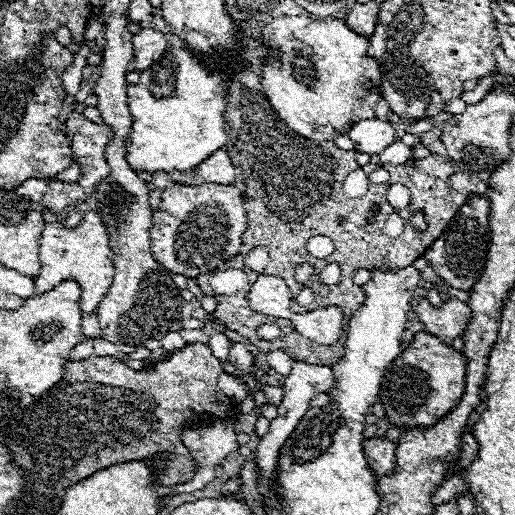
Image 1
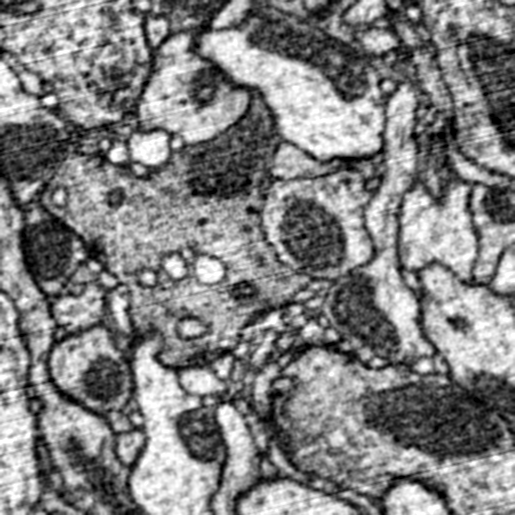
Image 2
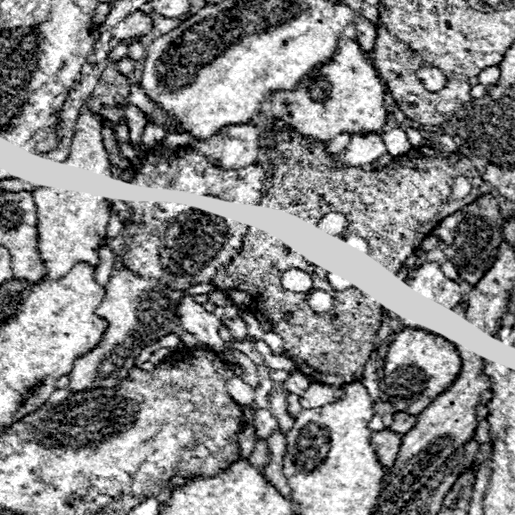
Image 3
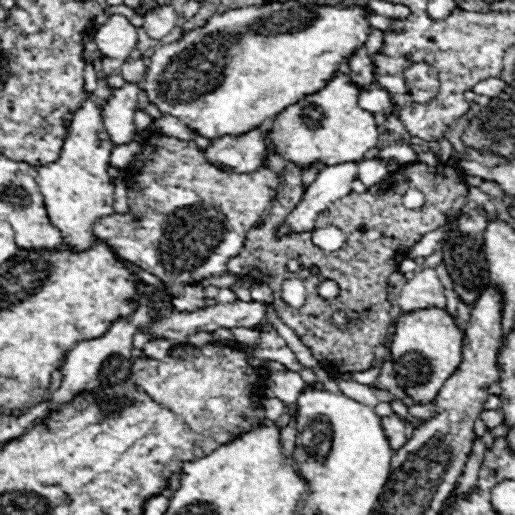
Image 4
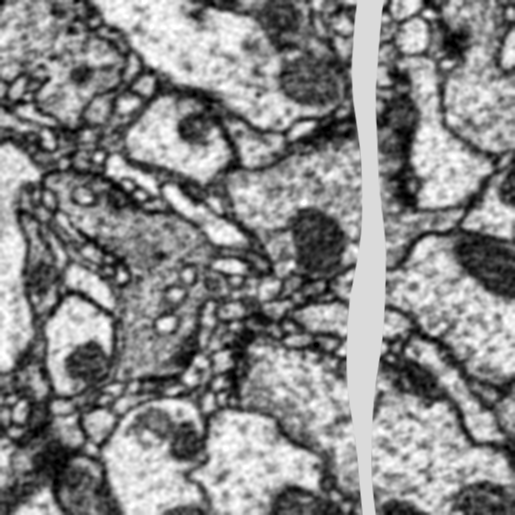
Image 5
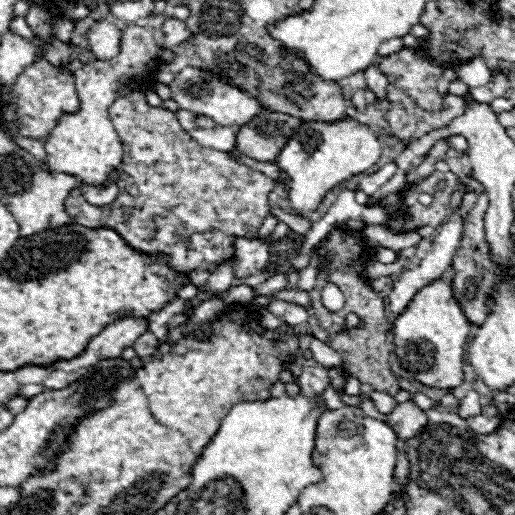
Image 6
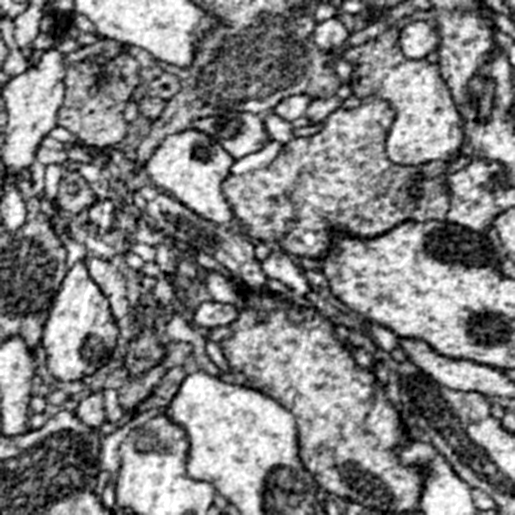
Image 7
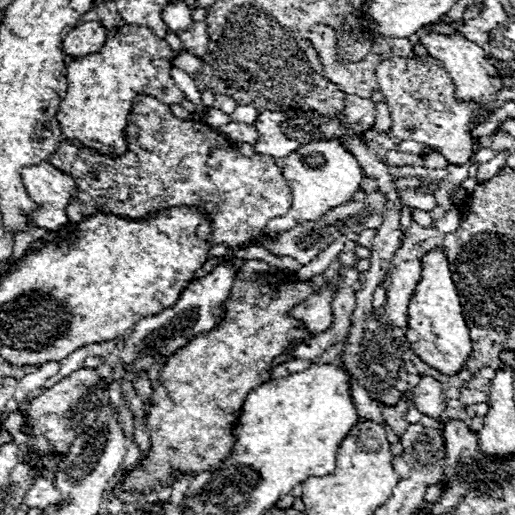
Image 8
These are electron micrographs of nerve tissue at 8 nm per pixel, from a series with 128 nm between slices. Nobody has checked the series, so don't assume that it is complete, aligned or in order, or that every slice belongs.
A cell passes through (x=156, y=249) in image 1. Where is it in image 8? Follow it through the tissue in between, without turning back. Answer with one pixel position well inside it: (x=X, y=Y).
(x=171, y=162)

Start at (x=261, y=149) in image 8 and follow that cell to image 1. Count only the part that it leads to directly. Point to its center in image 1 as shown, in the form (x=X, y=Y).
(x=219, y=169)

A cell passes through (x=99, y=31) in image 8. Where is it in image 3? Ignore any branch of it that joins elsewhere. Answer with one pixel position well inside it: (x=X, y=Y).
(x=131, y=27)

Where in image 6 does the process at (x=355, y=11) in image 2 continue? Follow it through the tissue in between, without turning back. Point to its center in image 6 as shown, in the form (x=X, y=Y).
(x=175, y=33)

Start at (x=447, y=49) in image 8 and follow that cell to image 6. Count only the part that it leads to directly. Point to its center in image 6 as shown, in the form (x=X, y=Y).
(x=497, y=163)

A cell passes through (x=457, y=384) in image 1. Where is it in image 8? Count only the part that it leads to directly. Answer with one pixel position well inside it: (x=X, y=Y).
(x=437, y=333)

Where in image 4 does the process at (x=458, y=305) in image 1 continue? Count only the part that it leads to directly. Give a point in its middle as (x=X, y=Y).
(x=426, y=291)

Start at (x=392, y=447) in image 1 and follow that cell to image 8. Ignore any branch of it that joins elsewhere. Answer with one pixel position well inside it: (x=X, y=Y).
(x=429, y=399)

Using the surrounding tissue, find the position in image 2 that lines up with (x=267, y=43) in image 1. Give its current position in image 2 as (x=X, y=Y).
(x=247, y=43)

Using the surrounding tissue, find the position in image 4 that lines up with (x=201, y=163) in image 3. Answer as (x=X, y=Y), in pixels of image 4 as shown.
(x=198, y=170)

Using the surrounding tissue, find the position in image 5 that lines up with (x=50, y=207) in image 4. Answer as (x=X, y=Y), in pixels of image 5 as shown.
(x=482, y=208)

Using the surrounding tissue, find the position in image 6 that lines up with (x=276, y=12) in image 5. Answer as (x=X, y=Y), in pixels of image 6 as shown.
(x=227, y=12)

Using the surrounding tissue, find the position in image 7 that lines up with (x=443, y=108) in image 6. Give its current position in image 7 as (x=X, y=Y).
(x=71, y=108)

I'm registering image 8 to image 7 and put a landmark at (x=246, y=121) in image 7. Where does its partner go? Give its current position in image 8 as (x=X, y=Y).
(x=268, y=121)

